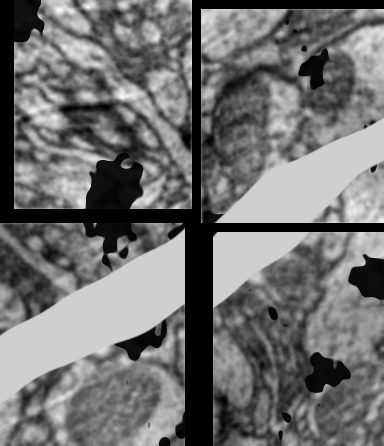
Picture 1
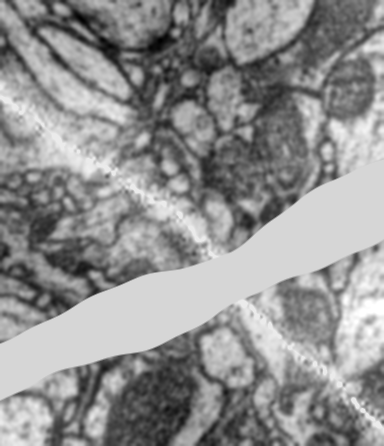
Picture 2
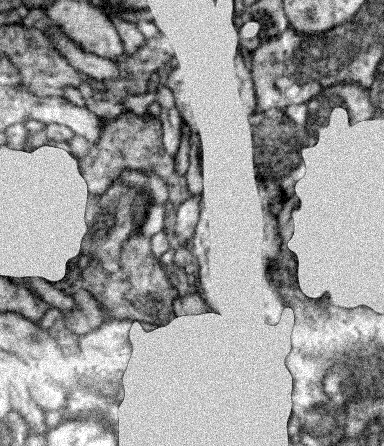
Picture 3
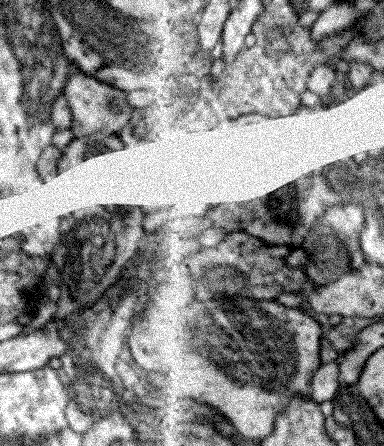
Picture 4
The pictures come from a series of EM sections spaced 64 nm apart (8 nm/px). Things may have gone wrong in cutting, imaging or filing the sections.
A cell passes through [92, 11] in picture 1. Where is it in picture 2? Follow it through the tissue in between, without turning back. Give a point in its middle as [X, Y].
[135, 73]

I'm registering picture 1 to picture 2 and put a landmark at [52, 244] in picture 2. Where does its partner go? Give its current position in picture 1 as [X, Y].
[22, 192]

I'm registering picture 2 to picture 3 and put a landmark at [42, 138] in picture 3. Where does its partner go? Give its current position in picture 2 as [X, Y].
[42, 185]

